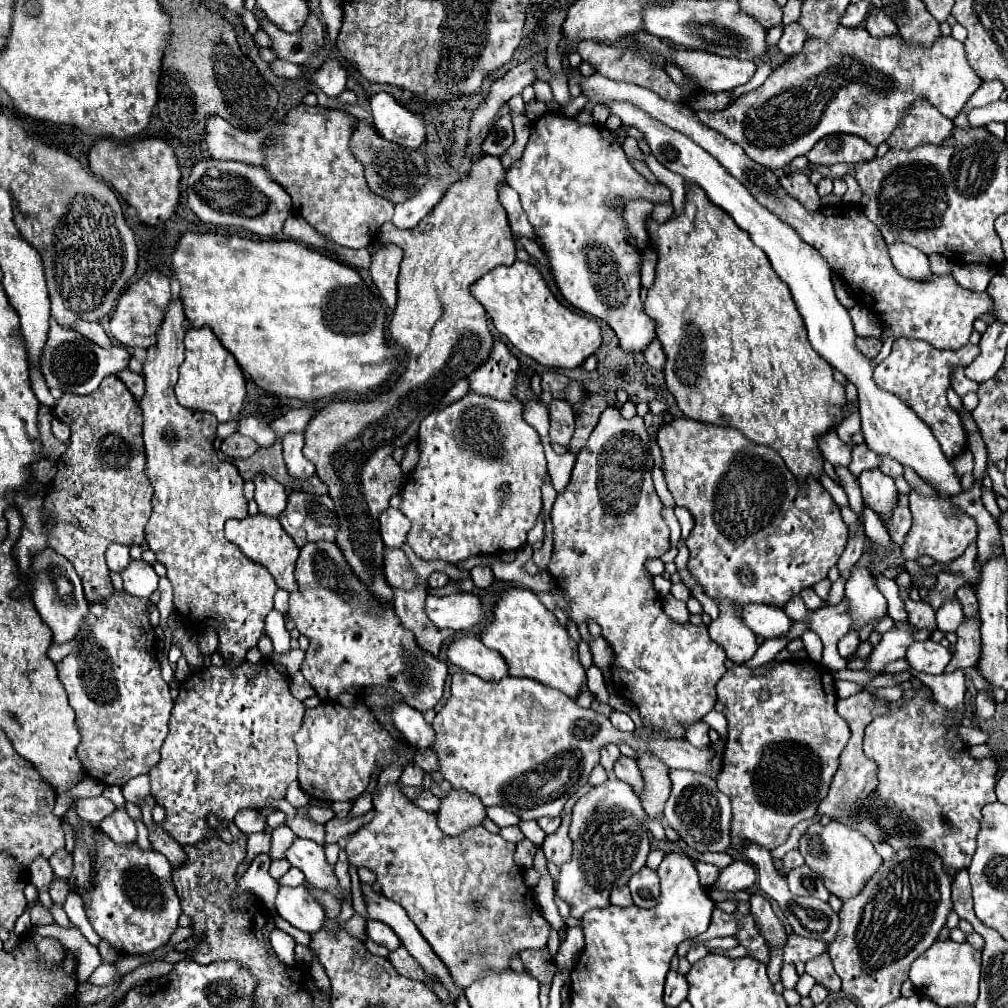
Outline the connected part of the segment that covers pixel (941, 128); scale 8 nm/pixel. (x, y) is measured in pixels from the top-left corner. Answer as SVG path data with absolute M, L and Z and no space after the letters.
M917 98L905 110L905 118L887 138L887 144L889 150L911 150L919 144L943 144L953 128L953 120L945 118L925 98Z

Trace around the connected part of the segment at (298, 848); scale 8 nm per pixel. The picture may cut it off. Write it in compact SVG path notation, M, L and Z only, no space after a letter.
M297 838L293 846L287 850L287 860L299 868L307 882L323 892L335 894L341 902L345 902L345 890L341 888L333 866L325 858L325 848L313 840Z

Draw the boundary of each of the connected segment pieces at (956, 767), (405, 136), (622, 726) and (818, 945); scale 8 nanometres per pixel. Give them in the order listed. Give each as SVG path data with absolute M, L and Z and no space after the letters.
M911 678L915 696L913 698L899 698L897 702L891 702L883 696L873 694L875 700L887 704L887 714L873 718L873 722L865 730L863 740L863 752L867 758L871 758L877 764L877 788L867 800L863 802L859 814L853 814L845 824L865 834L871 842L883 840L893 846L893 850L901 848L929 848L931 852L937 852L937 856L943 862L945 872L949 872L951 878L957 876L957 872L969 868L971 856L975 852L975 836L981 820L981 808L989 802L995 802L995 782L999 764L991 758L973 758L969 754L969 746L959 738L957 728L961 726L965 706L957 708L955 712L947 712L945 706L937 704L933 700L931 690L917 678Z
M379 92L371 98L371 112L375 128L385 140L405 148L417 148L425 140L423 118L401 106L389 92Z
M613 712L611 714L611 724L617 728L617 730L635 730L635 724L633 724L633 720L629 718L629 714L625 714L625 712Z
M789 934L787 942L783 946L783 962L795 964L795 962L807 962L813 960L815 956L823 954L827 950L823 940L813 940L797 934Z

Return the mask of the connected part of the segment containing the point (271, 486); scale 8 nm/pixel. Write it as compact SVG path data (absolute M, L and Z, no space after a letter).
M257 476L255 482L255 502L259 506L259 512L265 516L279 518L279 514L287 506L287 494L281 484L277 484L269 476Z

